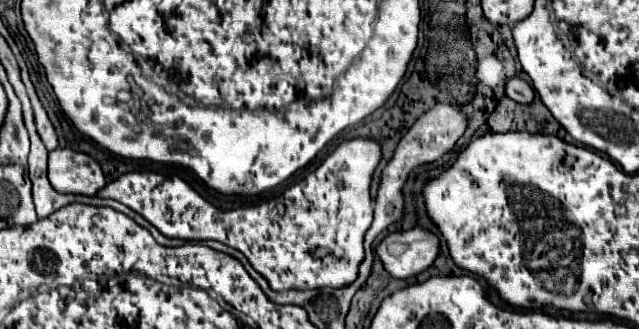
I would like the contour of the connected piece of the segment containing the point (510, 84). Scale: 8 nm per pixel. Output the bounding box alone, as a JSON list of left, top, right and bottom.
[505,76,535,104]

